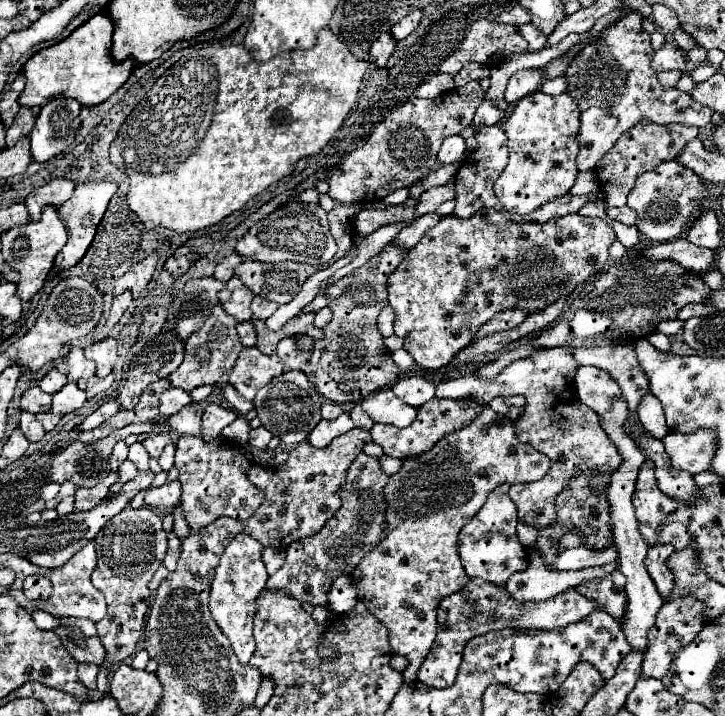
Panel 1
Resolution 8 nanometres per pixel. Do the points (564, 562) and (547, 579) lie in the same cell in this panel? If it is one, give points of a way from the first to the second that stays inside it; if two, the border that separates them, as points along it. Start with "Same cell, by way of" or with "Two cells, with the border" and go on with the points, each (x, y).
Two cells, with the border (551, 568), (553, 570), (560, 571), (577, 571), (587, 569), (590, 567), (599, 567), (610, 563), (617, 564)

